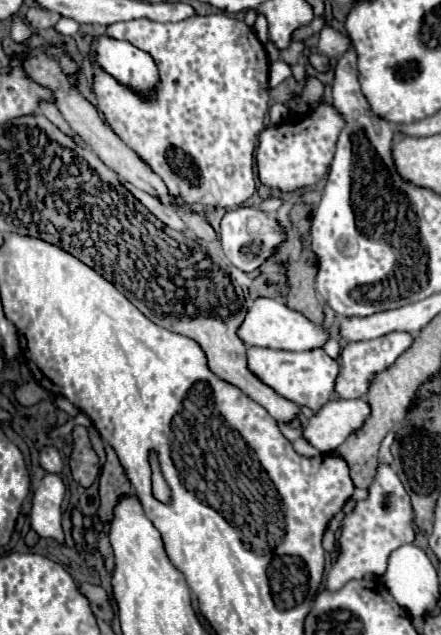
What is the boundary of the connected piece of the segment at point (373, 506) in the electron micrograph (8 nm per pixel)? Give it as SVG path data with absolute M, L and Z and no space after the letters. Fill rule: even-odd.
M379 463L377 477L369 487L369 497L365 501L359 501L355 511L345 515L343 519L341 539L339 539L341 553L337 563L327 575L325 587L329 591L339 591L351 579L363 579L365 575L383 575L391 551L413 541L415 533L411 521L413 521L413 509L409 503L409 495L403 493L403 485L397 473L389 465Z

